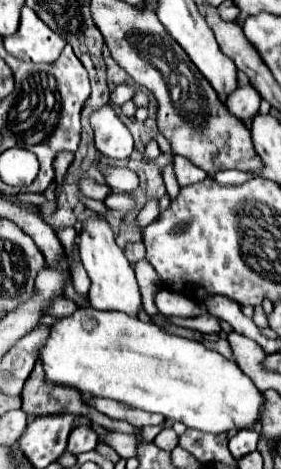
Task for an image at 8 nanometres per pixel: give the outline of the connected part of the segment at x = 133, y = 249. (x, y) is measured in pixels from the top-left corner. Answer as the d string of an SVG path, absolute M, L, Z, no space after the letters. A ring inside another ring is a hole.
M142 241L128 242L124 248L124 254L126 254L128 262L140 262L146 258L146 249Z

